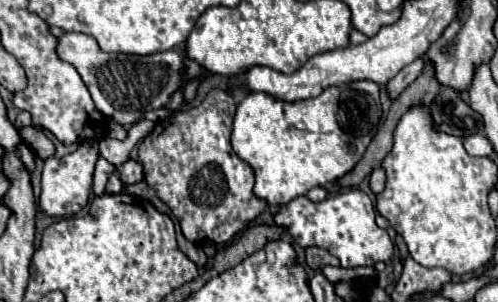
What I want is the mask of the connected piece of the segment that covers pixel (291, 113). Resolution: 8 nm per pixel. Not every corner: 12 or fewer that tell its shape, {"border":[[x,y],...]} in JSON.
{"border":[[379,84],[293,104],[257,92],[231,144],[253,194],[283,206],[351,172]]}

